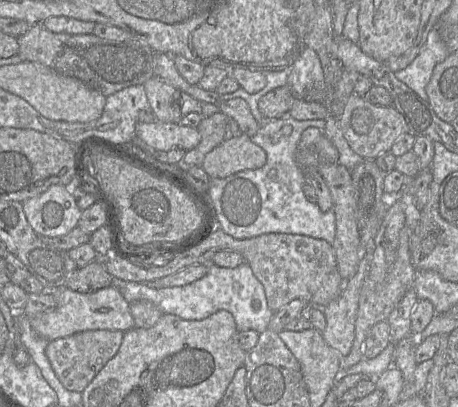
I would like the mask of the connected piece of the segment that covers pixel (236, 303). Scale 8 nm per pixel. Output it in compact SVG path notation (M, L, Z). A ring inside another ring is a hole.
M246 262L236 268L225 268L210 263L204 277L184 286L155 289L140 282L118 278L113 278L112 285L128 303L149 300L157 305L163 314L173 314L184 320L202 320L219 310L226 310L233 315L239 332L255 330L262 333L267 329L274 314L267 304L263 285Z

